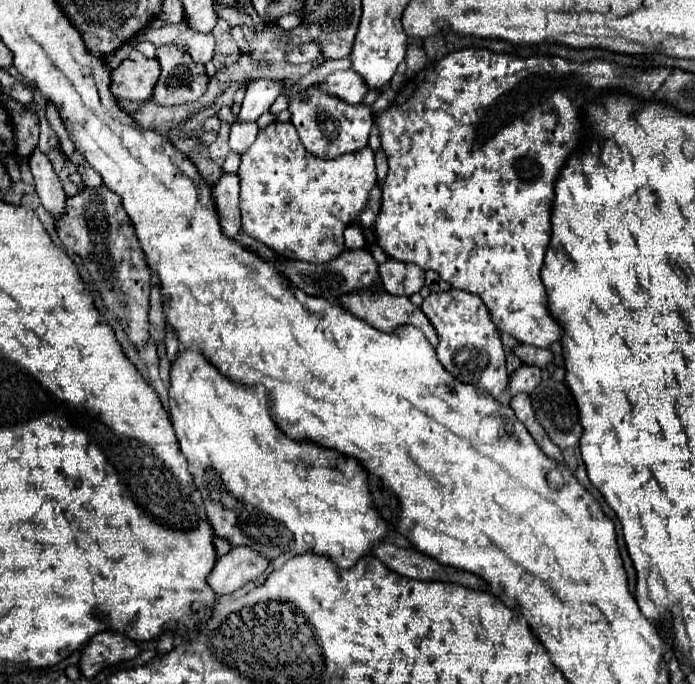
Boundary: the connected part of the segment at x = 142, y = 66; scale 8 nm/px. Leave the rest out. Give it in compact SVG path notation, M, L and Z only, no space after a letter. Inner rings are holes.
M131 52L111 74L111 90L119 100L145 102L153 96L153 88L159 80L161 66L157 58L145 58L139 52Z

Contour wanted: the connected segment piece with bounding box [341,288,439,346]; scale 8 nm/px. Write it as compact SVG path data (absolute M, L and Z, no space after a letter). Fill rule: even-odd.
M369 288L345 294L345 298L341 298L341 306L347 308L357 318L375 326L377 330L395 332L399 326L411 324L419 328L433 346L437 346L439 342L437 332L429 318L423 314L419 306L413 306L407 296L397 298L389 292L375 292Z

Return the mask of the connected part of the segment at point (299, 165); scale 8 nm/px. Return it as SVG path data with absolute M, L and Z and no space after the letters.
M273 122L265 130L259 130L257 140L241 156L239 166L241 178L241 226L243 230L267 244L277 254L287 260L299 260L309 264L331 262L345 250L343 230L357 222L361 212L367 206L369 192L377 184L375 160L371 148L363 148L335 160L323 160L309 154L297 136L297 130L291 122Z

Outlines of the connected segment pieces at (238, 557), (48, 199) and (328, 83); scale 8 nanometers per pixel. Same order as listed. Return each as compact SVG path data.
M233 546L225 556L217 558L215 568L207 576L207 584L217 596L231 594L263 574L267 564L269 560L261 558L255 550L249 550L247 546Z
M35 148L35 152L29 156L29 168L33 172L35 188L41 198L41 204L55 220L59 220L65 214L67 196L65 196L63 184L57 178L51 162L47 160L47 156L41 150Z
M337 70L319 84L325 92L349 102L349 104L359 104L363 102L369 86L365 86L363 78L355 70Z

